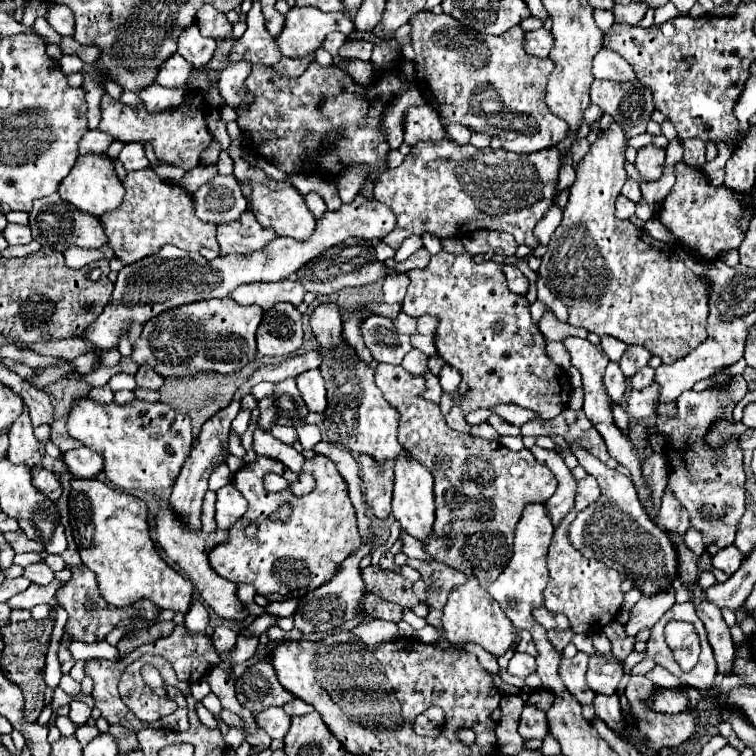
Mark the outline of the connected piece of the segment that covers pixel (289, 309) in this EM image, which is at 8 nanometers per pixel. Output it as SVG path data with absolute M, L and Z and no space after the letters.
M276 303L264 311L256 331L258 353L264 357L282 357L300 349L304 339L302 315L292 303Z

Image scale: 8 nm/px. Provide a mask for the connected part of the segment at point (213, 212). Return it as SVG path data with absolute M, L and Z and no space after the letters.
M216 175L208 183L204 183L192 195L192 199L198 219L214 225L238 221L248 207L236 179L224 175Z

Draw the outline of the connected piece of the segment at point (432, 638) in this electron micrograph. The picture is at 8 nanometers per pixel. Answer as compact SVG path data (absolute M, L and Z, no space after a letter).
M427 625L420 631L414 631L414 637L423 643L434 644L440 638L440 634L434 627Z

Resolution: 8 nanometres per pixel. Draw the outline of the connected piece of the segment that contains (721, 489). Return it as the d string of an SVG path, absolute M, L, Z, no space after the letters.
M736 375L726 387L706 389L702 393L686 391L676 399L676 415L658 415L656 433L666 437L664 455L670 467L668 489L682 503L682 507L690 513L690 523L704 537L706 551L716 555L720 549L734 543L736 527L744 515L744 471L742 471L742 451L738 443L728 443L724 447L722 459L712 459L710 447L702 443L702 435L706 435L706 427L714 423L714 419L726 417L732 419L732 409L736 403L748 393L746 381L742 375Z

